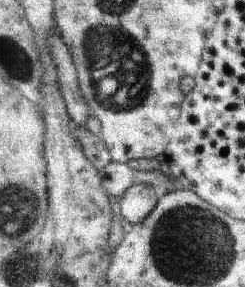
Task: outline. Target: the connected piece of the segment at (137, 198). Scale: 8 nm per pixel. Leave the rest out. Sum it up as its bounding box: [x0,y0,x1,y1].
[120,184,159,225]

